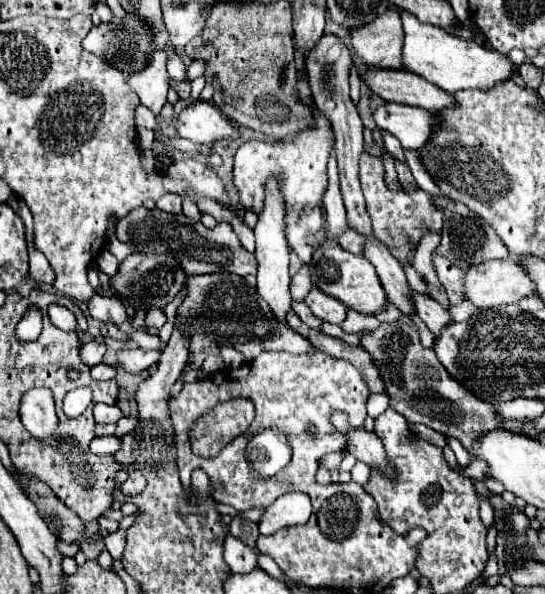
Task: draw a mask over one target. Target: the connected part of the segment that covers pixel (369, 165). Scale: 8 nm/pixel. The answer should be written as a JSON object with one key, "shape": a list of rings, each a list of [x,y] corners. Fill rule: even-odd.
{"shape":[[[363,152],[361,156],[361,164],[359,164],[359,178],[361,178],[361,188],[365,194],[365,202],[373,220],[373,234],[377,240],[381,240],[391,254],[401,262],[401,264],[411,264],[411,256],[409,256],[409,244],[405,240],[405,236],[411,236],[413,240],[419,242],[419,238],[423,236],[423,228],[431,228],[435,232],[441,230],[441,210],[433,204],[431,194],[417,190],[413,194],[405,194],[405,192],[391,192],[385,182],[383,182],[383,162],[379,156],[369,156]]]}

